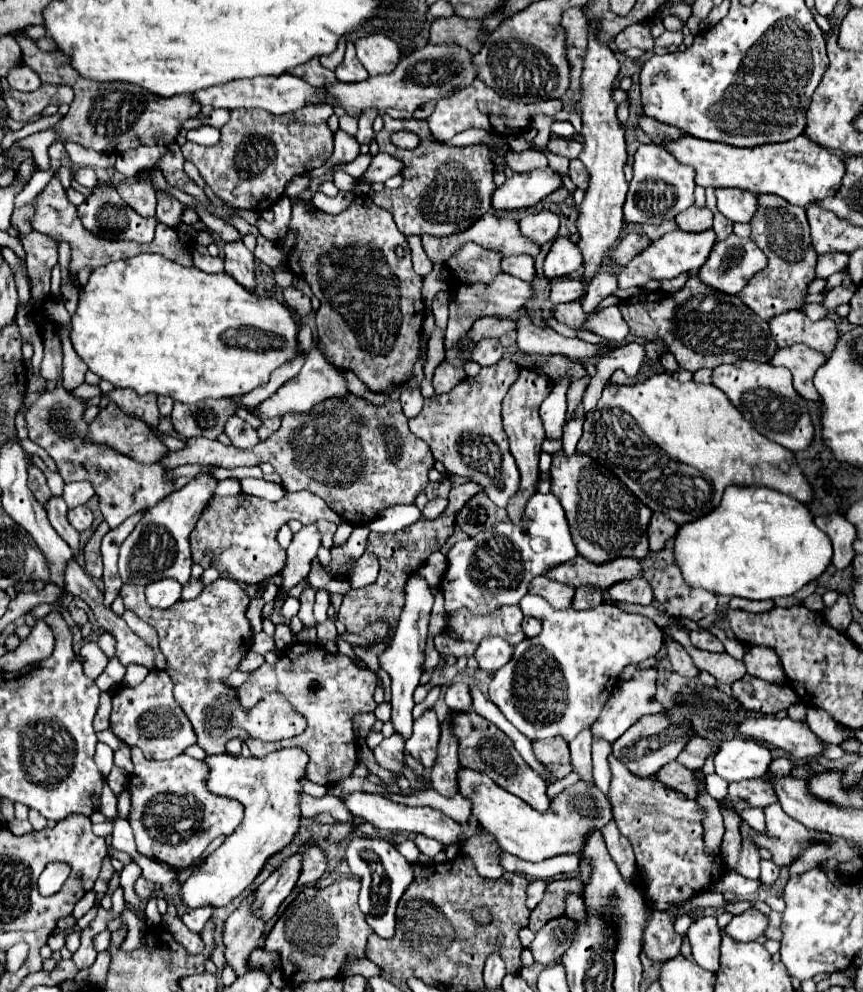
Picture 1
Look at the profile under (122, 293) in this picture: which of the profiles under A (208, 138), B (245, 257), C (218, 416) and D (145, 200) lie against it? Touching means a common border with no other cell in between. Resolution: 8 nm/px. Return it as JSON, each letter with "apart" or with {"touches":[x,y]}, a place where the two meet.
{"A":"apart","B":{"touches":[238,282]},"C":{"touches":[206,398]},"D":"apart"}

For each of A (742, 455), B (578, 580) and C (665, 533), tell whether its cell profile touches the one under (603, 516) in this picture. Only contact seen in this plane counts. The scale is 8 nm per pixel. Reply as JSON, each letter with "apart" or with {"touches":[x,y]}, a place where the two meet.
{"A":{"touches":[617,477]},"B":{"touches":[609,560]},"C":{"touches":[647,532]}}

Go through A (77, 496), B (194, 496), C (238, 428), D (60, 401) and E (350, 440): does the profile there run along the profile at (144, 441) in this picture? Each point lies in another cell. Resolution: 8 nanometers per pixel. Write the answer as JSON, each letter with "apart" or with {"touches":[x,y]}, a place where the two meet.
{"A":"apart","B":"apart","C":"apart","D":{"touches":[116,449]},"E":{"touches":[163,456]}}

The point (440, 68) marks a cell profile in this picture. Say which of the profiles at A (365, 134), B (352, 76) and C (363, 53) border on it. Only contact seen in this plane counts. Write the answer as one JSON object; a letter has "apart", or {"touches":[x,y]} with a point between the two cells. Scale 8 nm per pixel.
{"A":{"touches":[371,107]},"B":{"touches":[353,82]},"C":{"touches":[387,72]}}

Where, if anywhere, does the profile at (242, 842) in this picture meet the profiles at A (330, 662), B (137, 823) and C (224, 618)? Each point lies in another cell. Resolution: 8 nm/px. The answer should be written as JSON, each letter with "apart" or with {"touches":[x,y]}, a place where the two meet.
{"A":{"touches":[288,747]},"B":{"touches":[224,796]},"C":{"touches":[216,753]}}

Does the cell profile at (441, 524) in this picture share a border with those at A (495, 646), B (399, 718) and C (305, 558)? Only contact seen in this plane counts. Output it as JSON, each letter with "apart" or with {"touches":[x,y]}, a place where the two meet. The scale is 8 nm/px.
{"A":"apart","B":{"touches":[403,601]},"C":"apart"}

